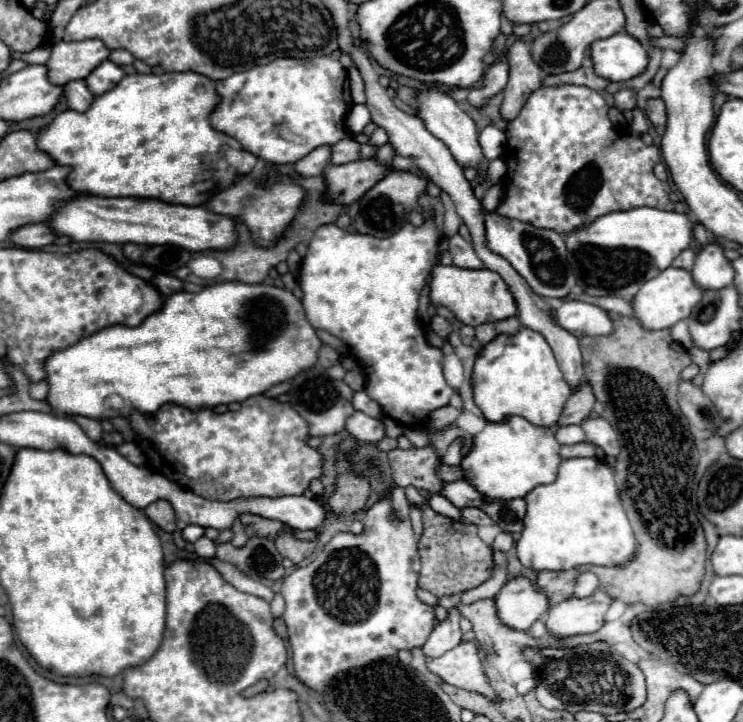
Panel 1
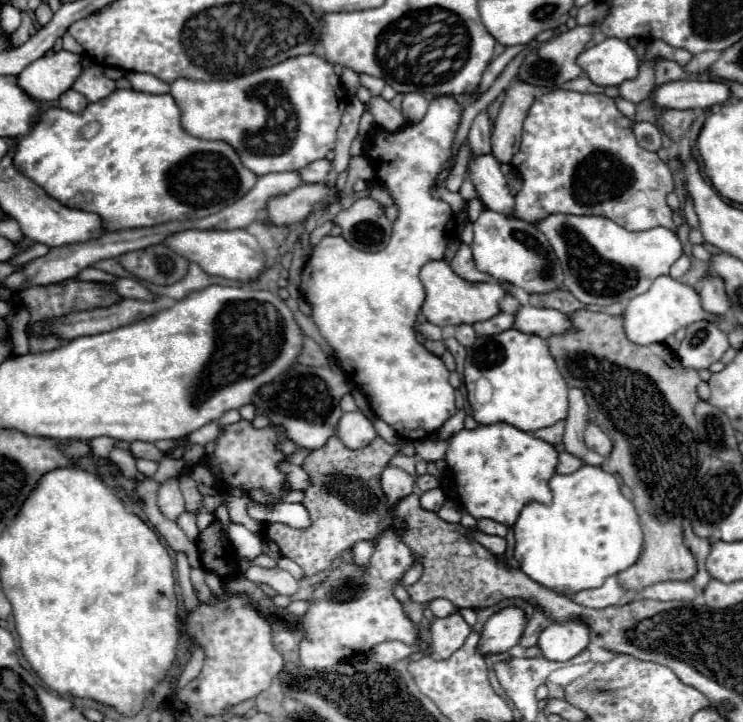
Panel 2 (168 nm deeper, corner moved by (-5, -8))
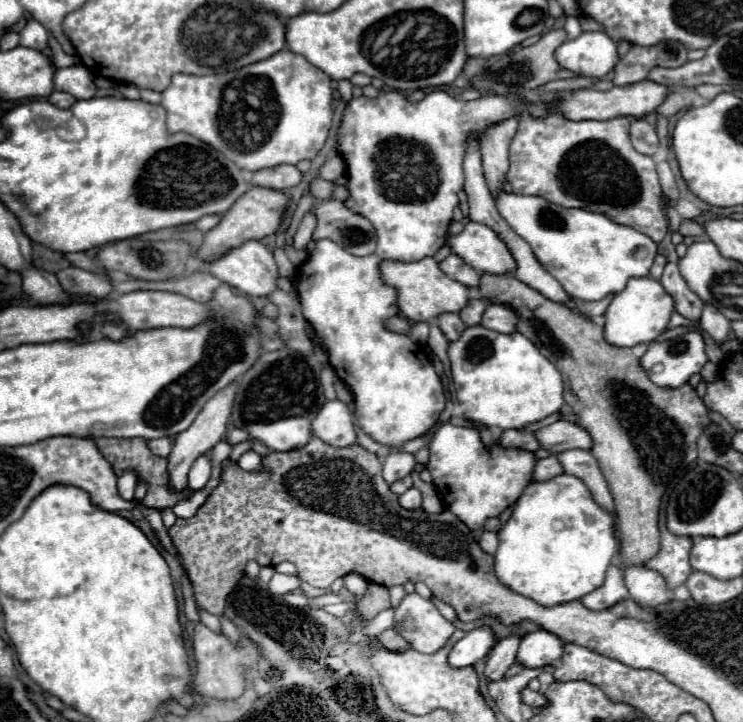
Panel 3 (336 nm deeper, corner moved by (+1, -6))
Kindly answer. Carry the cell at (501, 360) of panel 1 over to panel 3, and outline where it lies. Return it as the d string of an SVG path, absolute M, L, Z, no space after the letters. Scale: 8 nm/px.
M483 326L465 328L459 340L451 342L447 348L449 360L451 360L451 376L453 386L457 392L457 400L463 406L463 416L479 422L489 428L523 428L527 424L539 422L547 418L549 414L555 414L561 410L563 402L563 380L557 368L527 340L523 334L499 334L493 330L487 330Z

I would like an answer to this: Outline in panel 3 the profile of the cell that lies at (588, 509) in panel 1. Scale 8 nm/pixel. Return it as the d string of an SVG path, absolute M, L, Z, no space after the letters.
M559 474L547 482L531 482L523 490L511 518L499 530L495 576L513 592L549 608L581 600L599 588L617 552L613 516L593 502L577 476Z

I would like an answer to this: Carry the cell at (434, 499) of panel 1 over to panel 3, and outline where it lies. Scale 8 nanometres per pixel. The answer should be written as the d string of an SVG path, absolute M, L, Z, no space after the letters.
M483 532L479 538L479 546L487 552L493 554L497 550L497 534L495 532Z

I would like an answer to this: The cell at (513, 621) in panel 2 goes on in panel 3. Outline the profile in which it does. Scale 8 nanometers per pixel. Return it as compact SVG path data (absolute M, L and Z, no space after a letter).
M475 628L467 632L449 652L451 668L465 668L473 666L481 658L487 656L489 648L495 644L495 636L489 628Z

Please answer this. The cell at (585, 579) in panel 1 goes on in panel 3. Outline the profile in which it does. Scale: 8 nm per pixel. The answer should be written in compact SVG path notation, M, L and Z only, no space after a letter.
M609 566L605 584L601 588L589 592L587 596L583 596L581 602L591 610L605 610L605 608L611 608L625 598L629 598L629 592L627 592L625 582L623 582L623 570L617 566Z

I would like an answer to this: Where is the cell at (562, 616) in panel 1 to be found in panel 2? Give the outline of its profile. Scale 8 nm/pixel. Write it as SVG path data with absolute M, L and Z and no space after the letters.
M581 618L553 622L539 636L539 648L549 660L569 660L583 652L591 640L589 624Z

